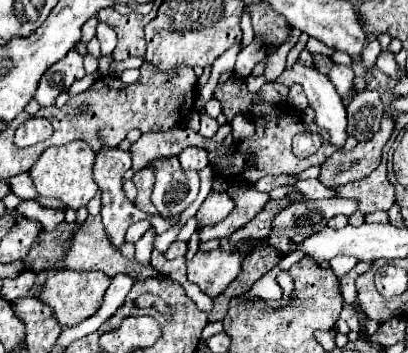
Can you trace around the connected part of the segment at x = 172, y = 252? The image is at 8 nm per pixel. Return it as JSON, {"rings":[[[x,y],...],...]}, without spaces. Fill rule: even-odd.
{"rings":[[[176,240],[176,242],[170,244],[170,248],[168,248],[168,252],[166,252],[166,258],[168,258],[168,260],[174,260],[174,258],[178,258],[178,256],[186,256],[186,252],[188,252],[188,244]]]}

